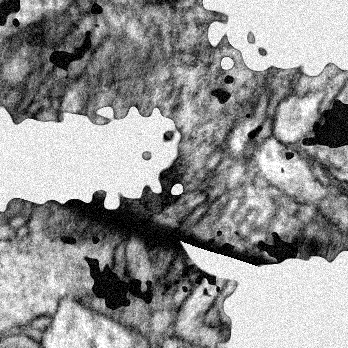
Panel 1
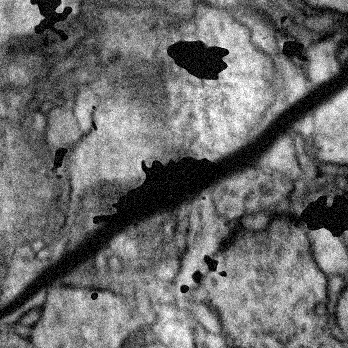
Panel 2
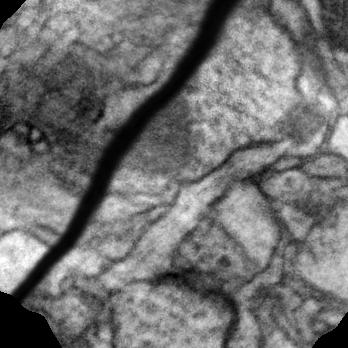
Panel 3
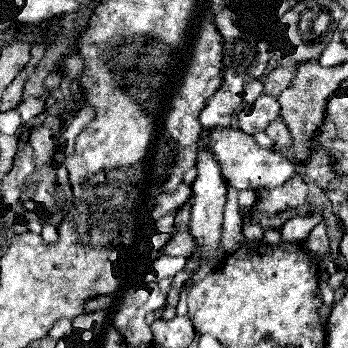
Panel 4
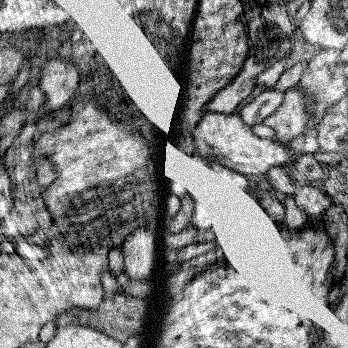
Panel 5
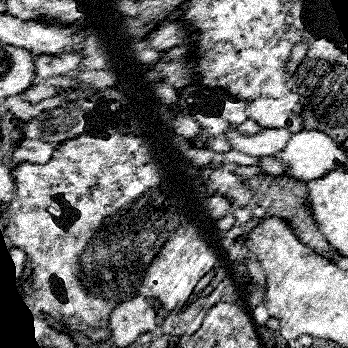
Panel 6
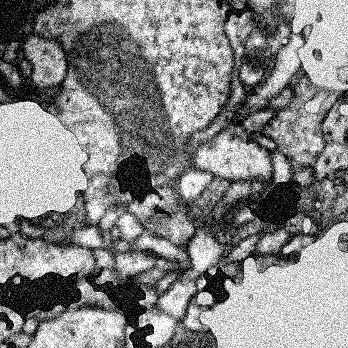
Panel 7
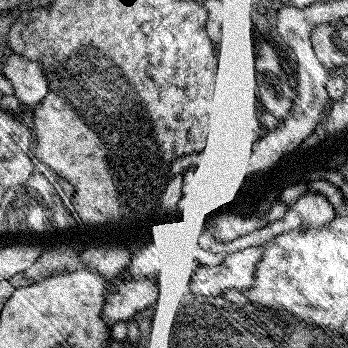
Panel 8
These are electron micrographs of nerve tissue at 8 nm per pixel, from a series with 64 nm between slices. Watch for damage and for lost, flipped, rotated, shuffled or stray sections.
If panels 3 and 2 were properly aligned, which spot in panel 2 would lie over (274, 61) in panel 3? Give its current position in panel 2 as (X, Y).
(225, 37)

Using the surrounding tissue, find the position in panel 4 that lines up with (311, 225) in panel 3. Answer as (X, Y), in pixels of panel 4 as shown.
(313, 133)

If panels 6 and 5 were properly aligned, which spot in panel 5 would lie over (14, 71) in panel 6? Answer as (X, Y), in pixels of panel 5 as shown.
(329, 26)

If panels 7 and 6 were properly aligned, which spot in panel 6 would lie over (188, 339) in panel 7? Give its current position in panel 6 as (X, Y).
(307, 115)

